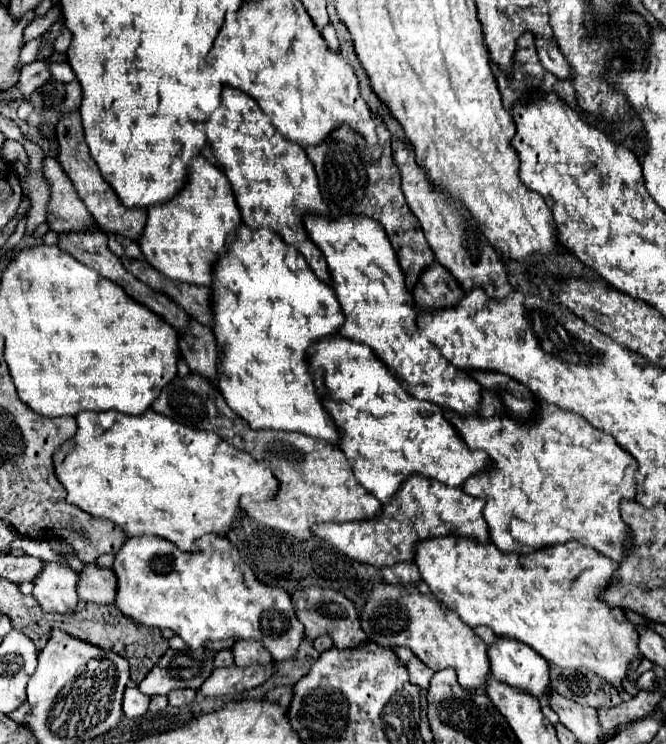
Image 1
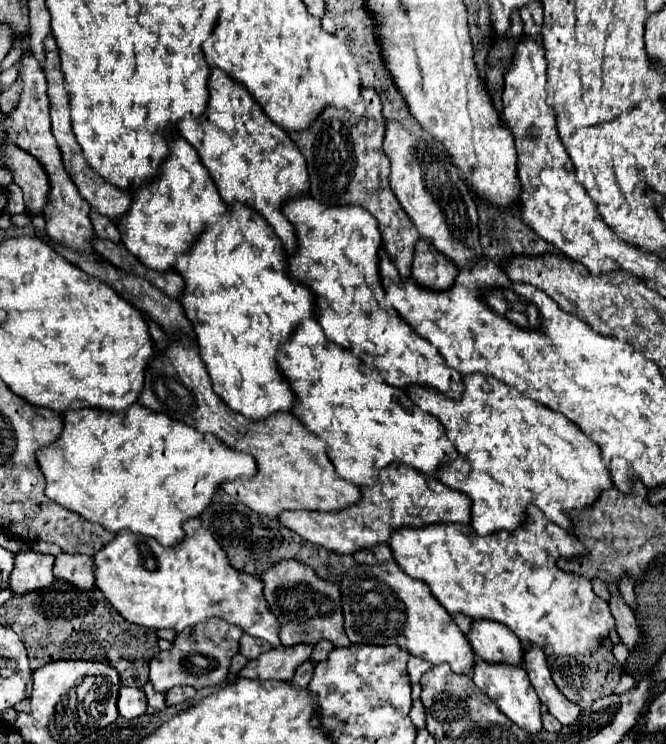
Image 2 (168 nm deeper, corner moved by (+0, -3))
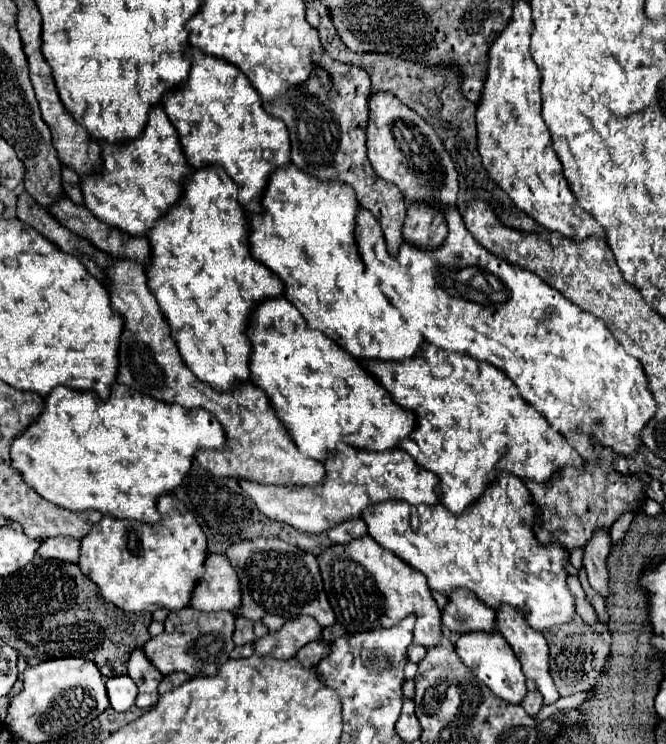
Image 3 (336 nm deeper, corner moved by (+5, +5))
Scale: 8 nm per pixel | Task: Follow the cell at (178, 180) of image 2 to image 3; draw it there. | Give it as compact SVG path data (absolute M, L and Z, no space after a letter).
M161 104L149 110L149 120L139 138L123 144L101 144L103 170L81 176L81 192L85 206L109 226L127 234L141 236L167 212L181 196L181 180L191 172L185 164L177 132Z

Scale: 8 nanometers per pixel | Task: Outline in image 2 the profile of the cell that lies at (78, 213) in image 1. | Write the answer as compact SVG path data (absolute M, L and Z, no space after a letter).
M4 144L4 160L6 166L14 172L14 182L24 192L24 204L28 208L28 214L44 216L50 194L50 182L44 166L34 156L14 144Z

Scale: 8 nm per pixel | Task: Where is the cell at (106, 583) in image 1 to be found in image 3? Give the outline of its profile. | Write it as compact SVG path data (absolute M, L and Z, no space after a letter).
M55 536L55 538L45 538L41 540L37 548L39 556L45 558L59 558L59 560L79 560L79 540L69 538L69 536Z

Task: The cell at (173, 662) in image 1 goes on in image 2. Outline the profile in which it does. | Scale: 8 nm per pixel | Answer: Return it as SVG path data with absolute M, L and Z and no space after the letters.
M208 620L198 626L198 632L180 632L174 640L172 650L158 652L150 660L150 682L158 692L168 692L174 686L192 686L196 690L216 686L228 676L232 656L238 652L242 630L224 620Z

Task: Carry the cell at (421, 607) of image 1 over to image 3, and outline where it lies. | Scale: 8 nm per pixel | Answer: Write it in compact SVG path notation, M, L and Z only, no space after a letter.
M369 536L355 538L347 544L331 544L317 554L323 590L337 616L337 622L347 628L349 634L373 630L377 626L395 626L411 612L417 616L415 642L433 648L441 638L441 610L433 600L425 576L413 572L401 558L385 552Z

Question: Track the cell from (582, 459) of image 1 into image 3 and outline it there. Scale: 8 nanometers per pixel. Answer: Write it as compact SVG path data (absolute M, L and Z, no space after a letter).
M423 342L417 356L405 358L399 362L381 362L381 360L359 360L363 368L391 394L393 402L401 408L415 414L415 430L397 444L397 448L405 450L413 456L419 466L437 474L437 494L439 502L449 508L453 514L459 514L473 504L477 496L485 490L499 470L507 470L519 478L547 482L555 470L563 466L583 466L583 458L575 448L565 444L559 432L549 428L547 420L529 406L521 396L517 386L493 364L479 362L469 356L461 356L455 352L445 352L429 342Z

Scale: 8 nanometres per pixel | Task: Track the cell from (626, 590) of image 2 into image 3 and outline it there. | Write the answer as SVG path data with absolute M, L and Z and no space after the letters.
M629 510L629 512L625 512L625 514L621 514L613 524L611 524L611 528L609 528L609 534L611 534L611 540L613 540L613 544L615 542L621 542L621 538L623 538L623 534L627 532L627 528L629 528L629 524L631 524L631 520L633 520L633 512Z

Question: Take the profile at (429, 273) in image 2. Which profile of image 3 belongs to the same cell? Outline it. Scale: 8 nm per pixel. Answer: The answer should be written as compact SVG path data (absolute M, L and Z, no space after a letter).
M409 204L403 238L419 248L437 248L447 236L445 216L427 204Z

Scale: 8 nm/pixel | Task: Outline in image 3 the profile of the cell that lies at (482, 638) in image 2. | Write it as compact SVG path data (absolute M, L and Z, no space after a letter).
M455 588L453 592L447 594L447 604L441 610L441 624L447 630L457 632L457 634L479 632L479 630L491 632L495 626L495 612L487 604L481 604L481 600L477 600L477 596L473 596L473 592L465 590L465 588Z

